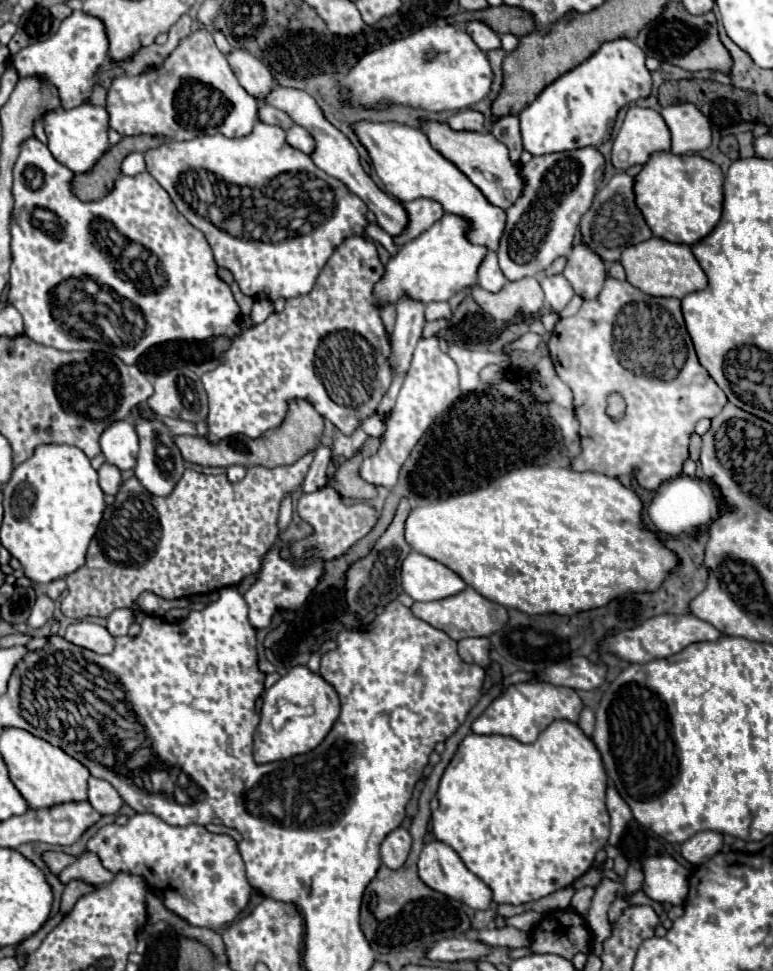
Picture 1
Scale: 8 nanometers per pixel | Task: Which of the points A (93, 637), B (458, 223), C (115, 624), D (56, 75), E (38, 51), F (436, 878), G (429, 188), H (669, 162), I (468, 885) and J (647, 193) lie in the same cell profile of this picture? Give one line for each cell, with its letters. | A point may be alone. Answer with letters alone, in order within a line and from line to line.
A
B
C
D E
F I
G
H J

